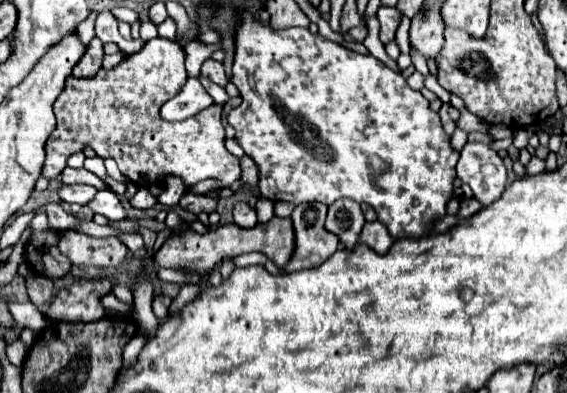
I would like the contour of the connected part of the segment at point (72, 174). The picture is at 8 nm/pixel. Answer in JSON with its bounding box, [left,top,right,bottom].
[60,167,108,189]

